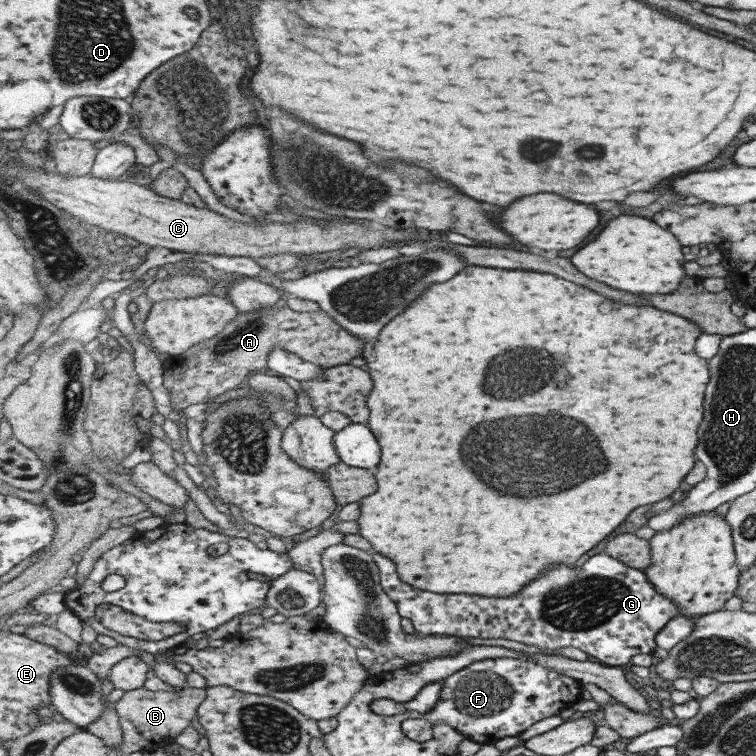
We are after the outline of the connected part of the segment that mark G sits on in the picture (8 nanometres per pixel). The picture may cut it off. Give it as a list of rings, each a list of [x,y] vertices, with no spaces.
[[[604,552],[591,557],[585,564],[578,564],[577,568],[566,564],[555,566],[555,570],[547,570],[543,578],[537,578],[527,586],[527,590],[513,594],[511,598],[421,591],[401,580],[395,561],[385,558],[381,553],[373,555],[383,574],[383,590],[397,602],[402,618],[410,619],[416,631],[425,635],[505,639],[550,651],[574,647],[605,665],[621,666],[627,664],[636,654],[650,655],[658,647],[658,634],[666,628],[669,621],[681,615],[681,607],[663,595],[663,592],[659,592],[655,584],[651,583],[647,572],[638,567],[627,566],[621,559]]]

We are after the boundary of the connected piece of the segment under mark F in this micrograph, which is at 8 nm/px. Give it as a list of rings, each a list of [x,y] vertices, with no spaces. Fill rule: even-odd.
[[[509,657],[478,660],[443,681],[441,702],[435,710],[407,720],[402,727],[417,742],[431,740],[435,725],[447,725],[480,745],[495,745],[498,740],[519,736],[533,725],[557,716],[561,709],[572,708],[581,700],[582,688],[577,678],[533,660]]]

